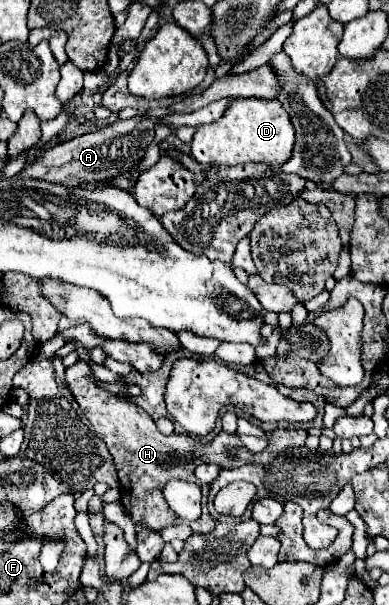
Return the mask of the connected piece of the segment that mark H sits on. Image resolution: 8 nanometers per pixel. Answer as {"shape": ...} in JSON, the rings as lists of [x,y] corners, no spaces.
{"shape":[[[78,361],[76,365],[66,369],[64,377],[66,377],[68,389],[74,395],[76,403],[80,405],[80,409],[84,411],[84,415],[92,423],[94,433],[106,443],[106,447],[108,447],[108,451],[114,459],[118,479],[120,479],[120,487],[122,487],[122,491],[120,491],[122,493],[122,505],[130,513],[134,525],[148,527],[148,529],[154,529],[154,531],[160,531],[166,525],[182,523],[182,519],[168,507],[168,503],[164,501],[164,495],[162,495],[162,487],[170,479],[192,481],[192,483],[202,487],[202,493],[204,493],[202,515],[200,515],[198,521],[190,523],[190,527],[192,527],[194,533],[208,533],[208,531],[214,529],[216,521],[212,519],[212,515],[208,513],[208,507],[206,507],[208,485],[202,485],[194,475],[194,469],[198,465],[214,463],[222,469],[234,469],[234,467],[242,467],[246,463],[268,465],[280,451],[284,451],[288,447],[300,447],[300,445],[306,443],[306,437],[308,437],[308,433],[304,429],[278,427],[278,429],[272,431],[268,447],[262,453],[250,453],[240,443],[240,437],[236,433],[220,431],[212,441],[204,441],[204,439],[198,439],[198,437],[192,437],[192,435],[180,435],[180,433],[162,435],[158,431],[154,419],[144,409],[132,405],[132,401],[126,399],[126,397],[118,397],[118,395],[108,393],[106,389],[100,389],[96,385],[96,377],[92,375],[90,363]]]}

